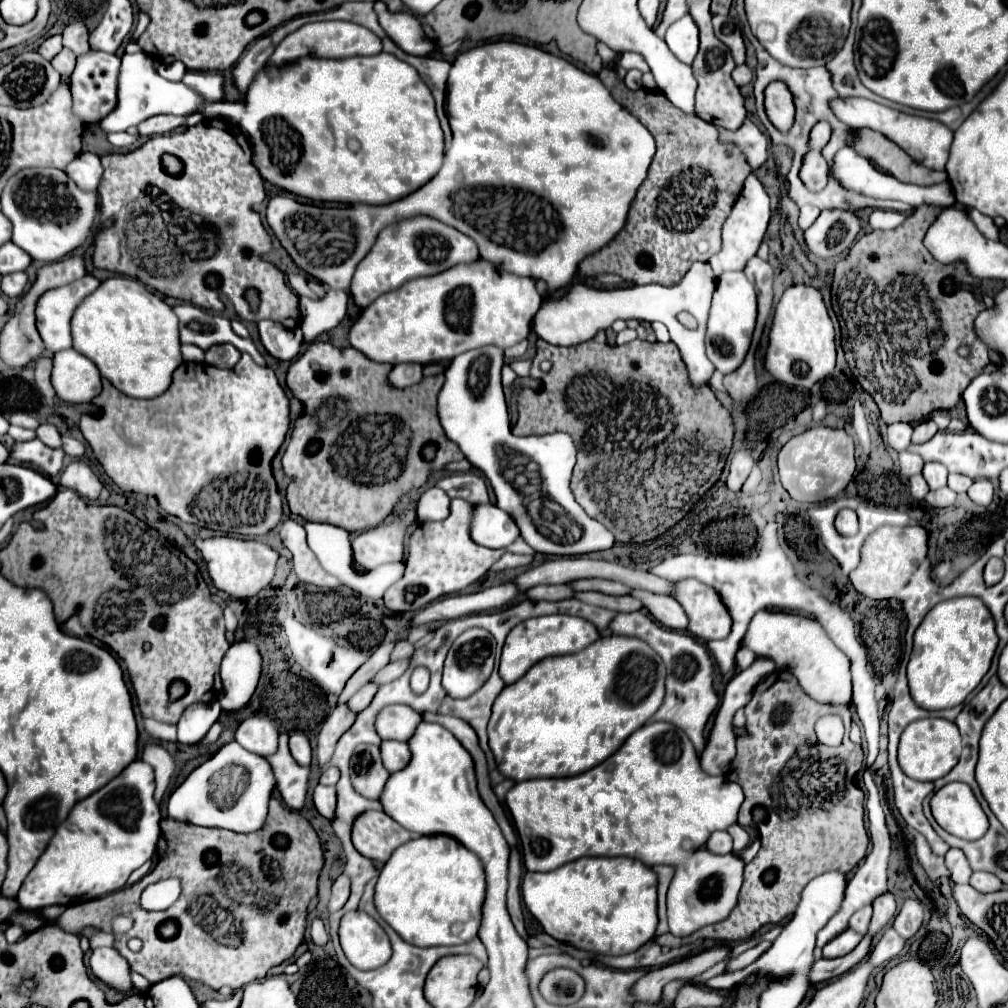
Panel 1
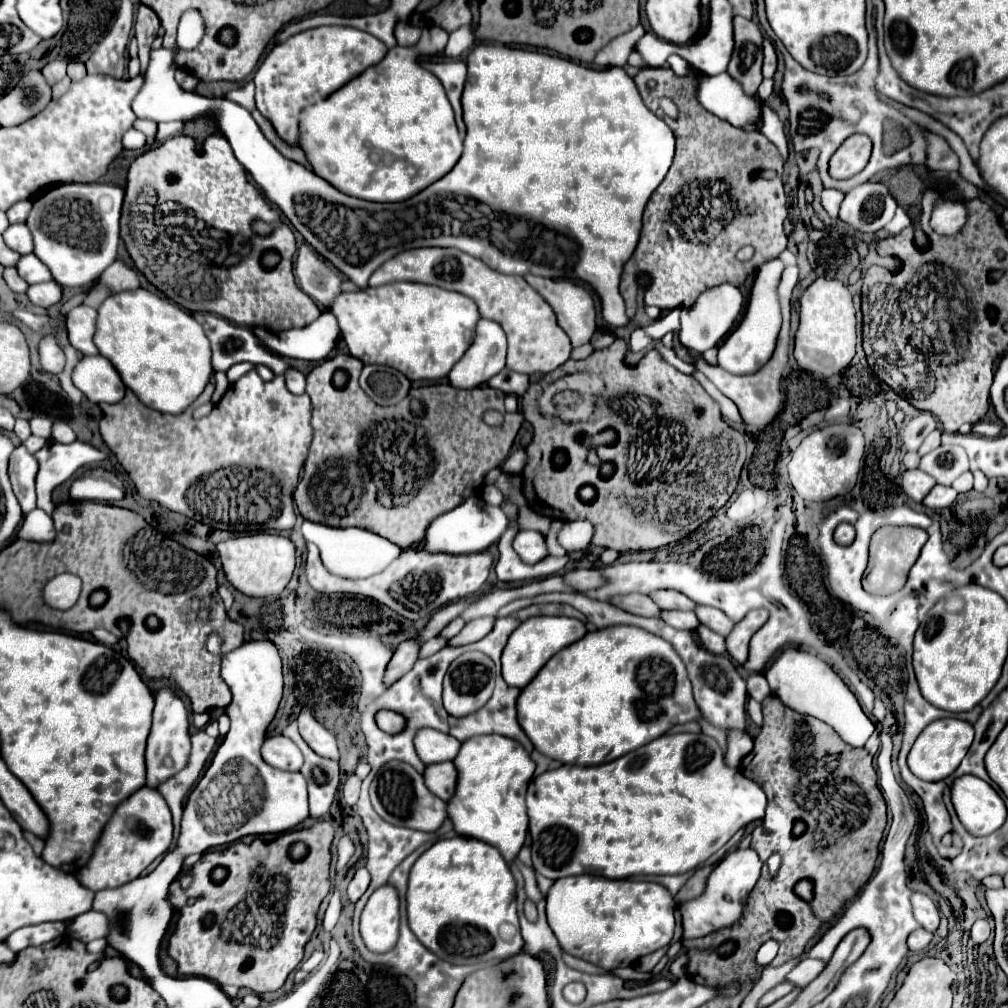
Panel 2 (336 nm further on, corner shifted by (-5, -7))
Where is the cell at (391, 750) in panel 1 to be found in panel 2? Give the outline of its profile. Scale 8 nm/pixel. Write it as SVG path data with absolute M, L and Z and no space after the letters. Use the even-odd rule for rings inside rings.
M436 763L426 767L426 787L436 795L448 801L454 791L456 791L456 781L458 781L458 771L454 763Z

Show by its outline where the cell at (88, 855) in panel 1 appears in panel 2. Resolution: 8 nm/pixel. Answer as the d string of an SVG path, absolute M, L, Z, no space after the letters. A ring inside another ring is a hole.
M150 787L138 789L134 795L130 795L118 809L114 811L114 817L106 825L92 859L86 867L80 869L78 881L92 889L108 889L108 887L120 887L136 877L158 857L162 855L172 841L172 815L164 801L164 797Z

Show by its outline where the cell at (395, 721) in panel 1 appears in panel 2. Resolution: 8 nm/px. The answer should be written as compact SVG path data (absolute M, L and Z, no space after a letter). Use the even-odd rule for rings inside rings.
M420 729L414 739L416 753L418 757L426 763L444 763L444 761L454 761L454 757L460 751L460 741L450 737L448 733L440 733L436 729Z

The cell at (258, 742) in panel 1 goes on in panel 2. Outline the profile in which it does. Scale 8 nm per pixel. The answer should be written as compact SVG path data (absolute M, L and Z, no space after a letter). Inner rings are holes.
M274 735L264 741L262 759L268 765L284 769L284 771L300 771L300 767L302 767L300 749L294 745L294 741L290 741L284 735Z

